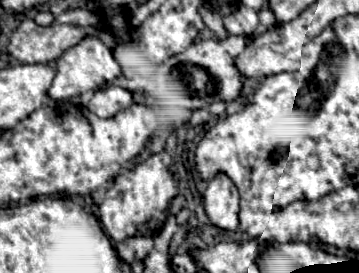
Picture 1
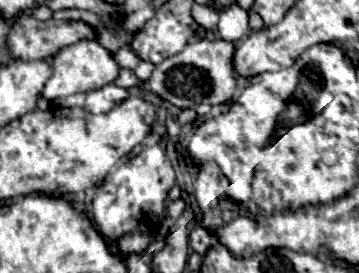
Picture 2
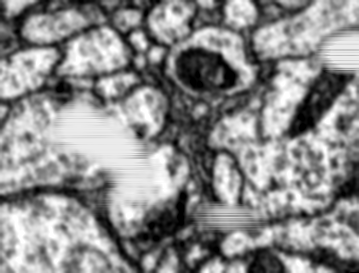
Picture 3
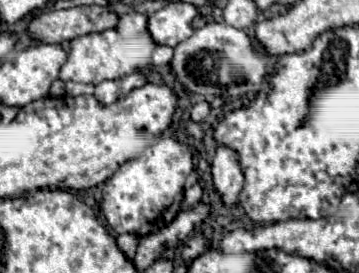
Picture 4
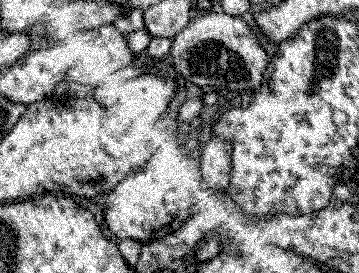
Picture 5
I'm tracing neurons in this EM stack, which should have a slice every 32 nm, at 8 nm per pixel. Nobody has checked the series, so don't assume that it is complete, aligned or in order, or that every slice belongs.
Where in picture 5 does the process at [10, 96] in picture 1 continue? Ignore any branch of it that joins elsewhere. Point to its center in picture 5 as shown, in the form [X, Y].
[33, 79]

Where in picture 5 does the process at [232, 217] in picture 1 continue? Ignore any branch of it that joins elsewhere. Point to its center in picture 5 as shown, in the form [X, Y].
[216, 163]

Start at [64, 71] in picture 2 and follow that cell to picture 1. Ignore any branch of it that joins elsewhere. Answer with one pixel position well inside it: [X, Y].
[81, 69]

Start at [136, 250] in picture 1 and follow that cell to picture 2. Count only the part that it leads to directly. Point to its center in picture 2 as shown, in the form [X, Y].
[131, 244]

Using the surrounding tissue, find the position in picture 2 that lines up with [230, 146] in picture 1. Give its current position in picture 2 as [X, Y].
[216, 141]

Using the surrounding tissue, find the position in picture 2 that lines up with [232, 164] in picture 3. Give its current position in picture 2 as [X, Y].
[219, 169]

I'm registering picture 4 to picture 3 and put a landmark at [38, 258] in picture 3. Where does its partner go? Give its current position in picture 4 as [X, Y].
[44, 257]

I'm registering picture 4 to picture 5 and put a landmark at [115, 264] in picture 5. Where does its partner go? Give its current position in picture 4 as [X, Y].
[114, 260]

